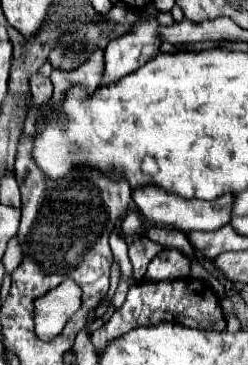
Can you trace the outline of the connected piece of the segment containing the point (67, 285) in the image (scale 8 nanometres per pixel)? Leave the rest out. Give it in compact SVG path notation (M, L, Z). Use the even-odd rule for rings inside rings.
M67 279L35 299L35 333L41 341L61 335L65 323L81 309L81 287Z

